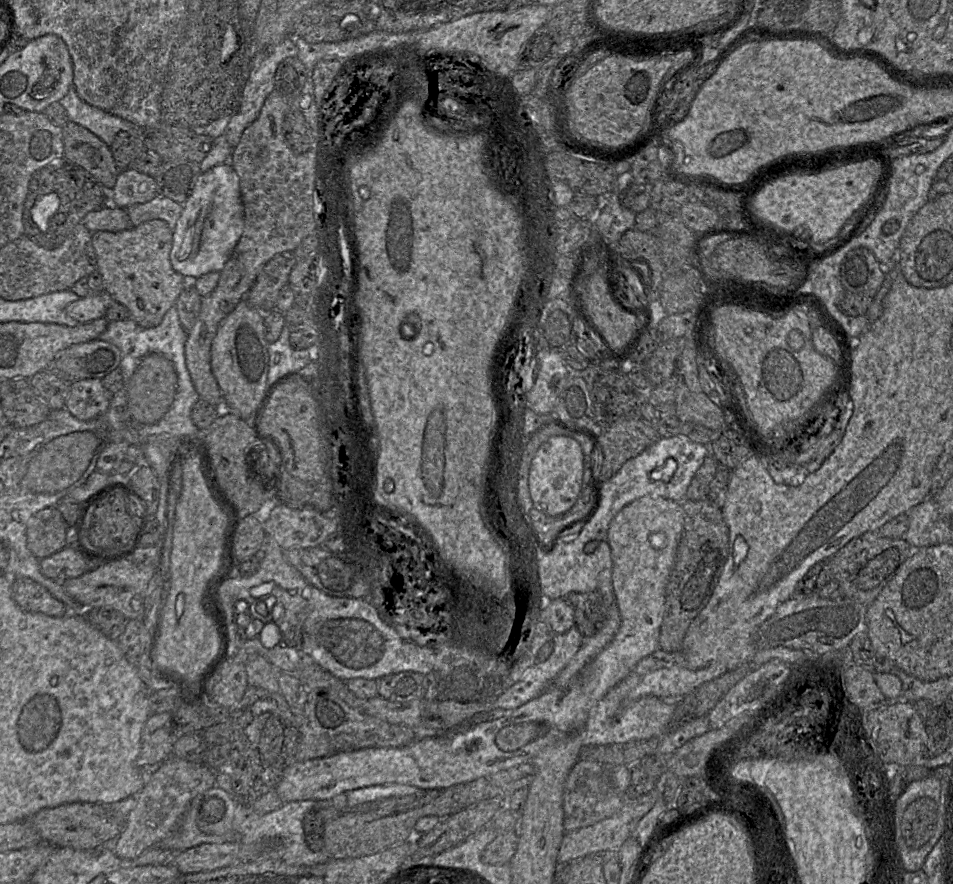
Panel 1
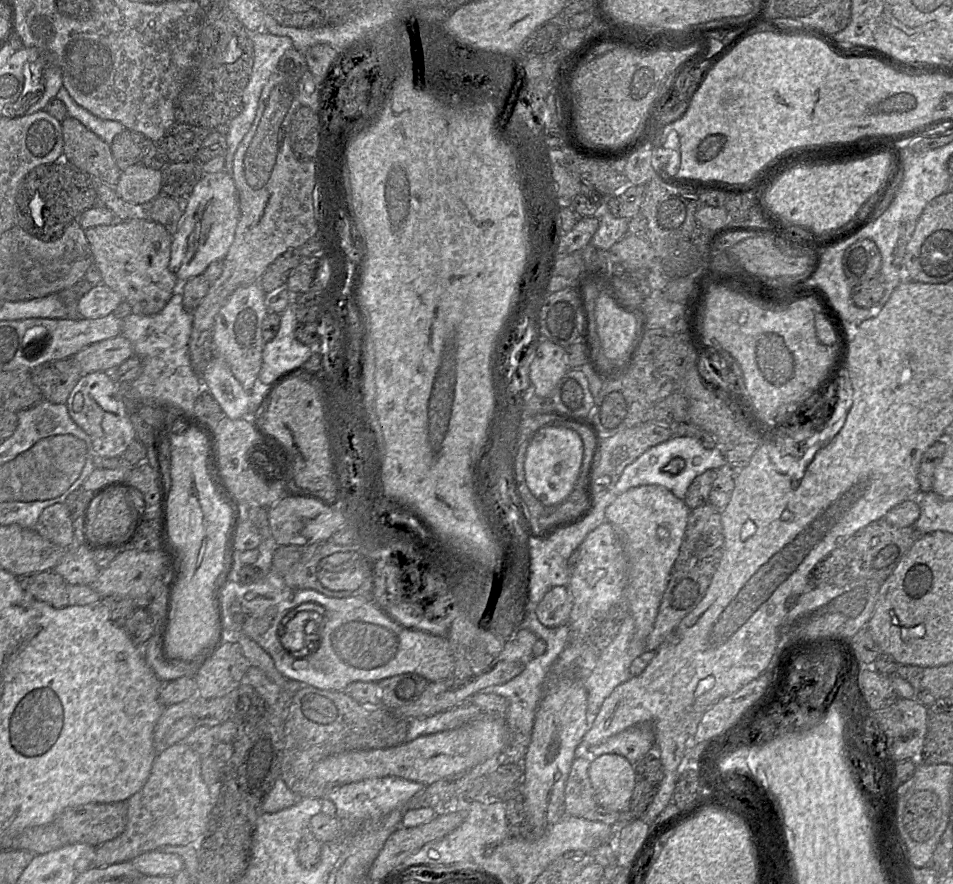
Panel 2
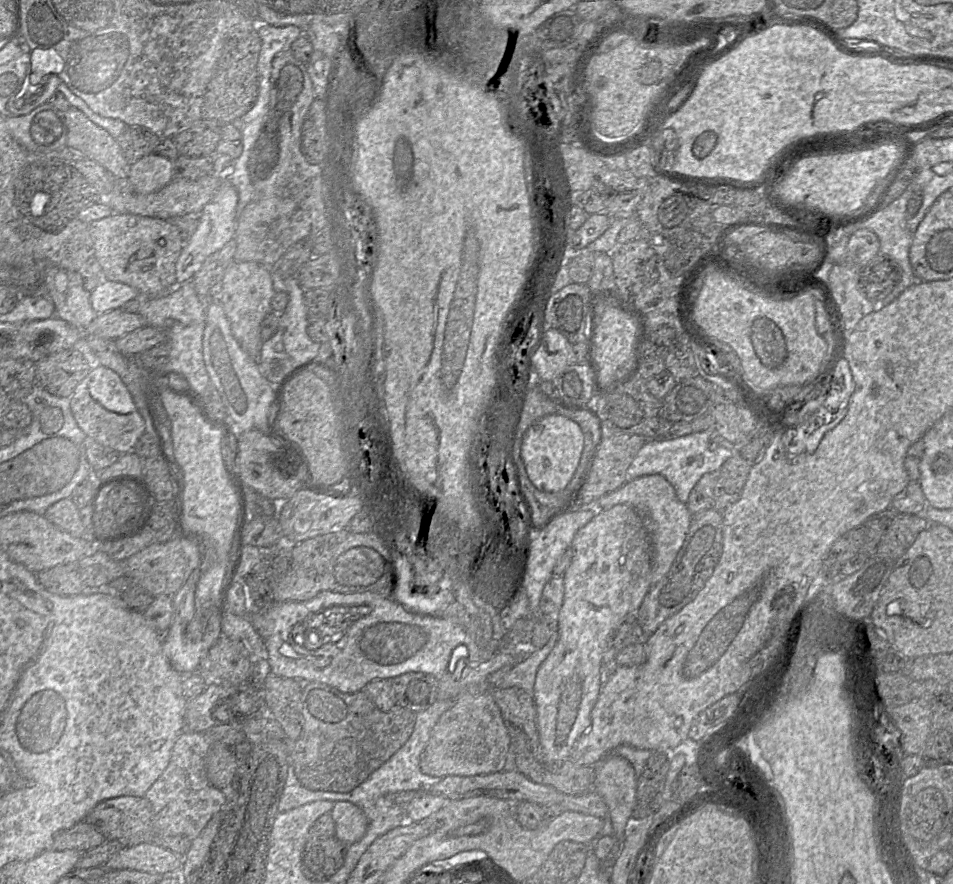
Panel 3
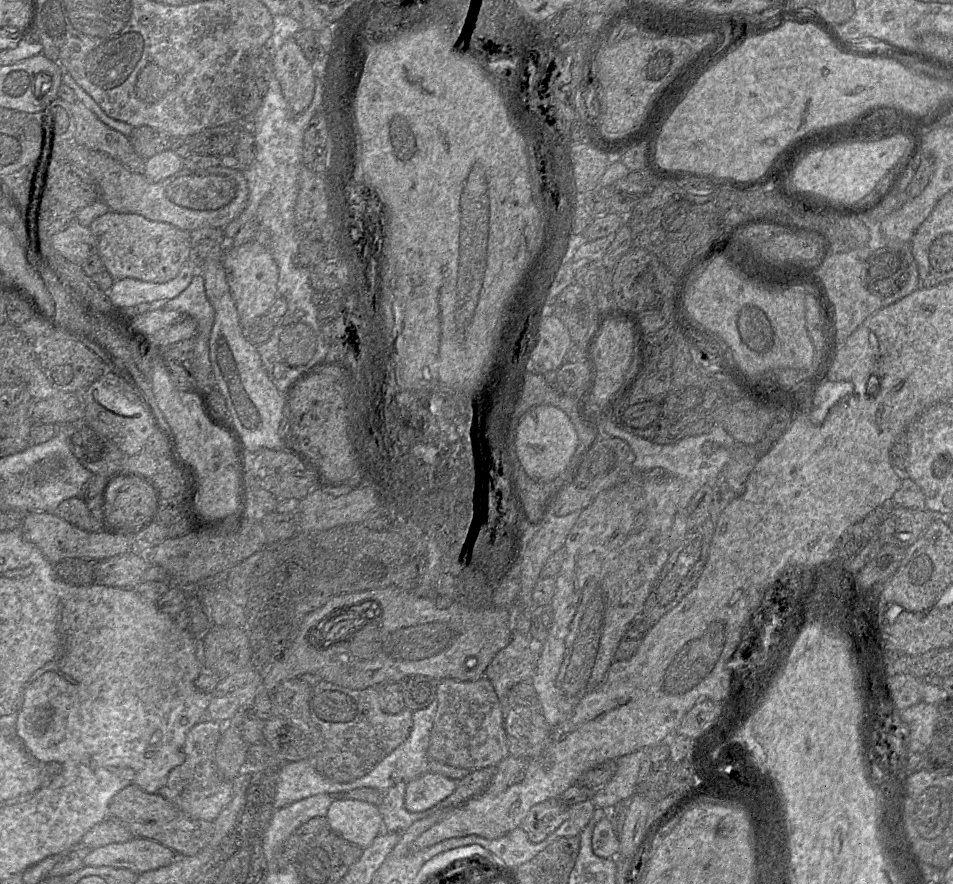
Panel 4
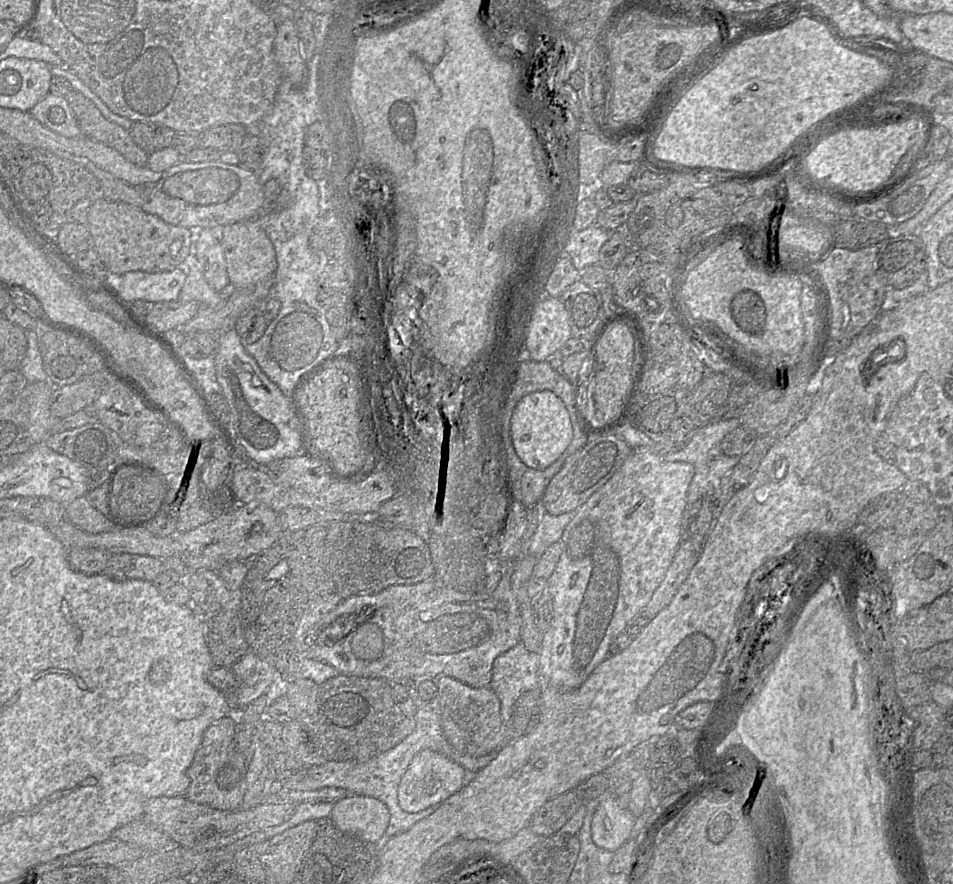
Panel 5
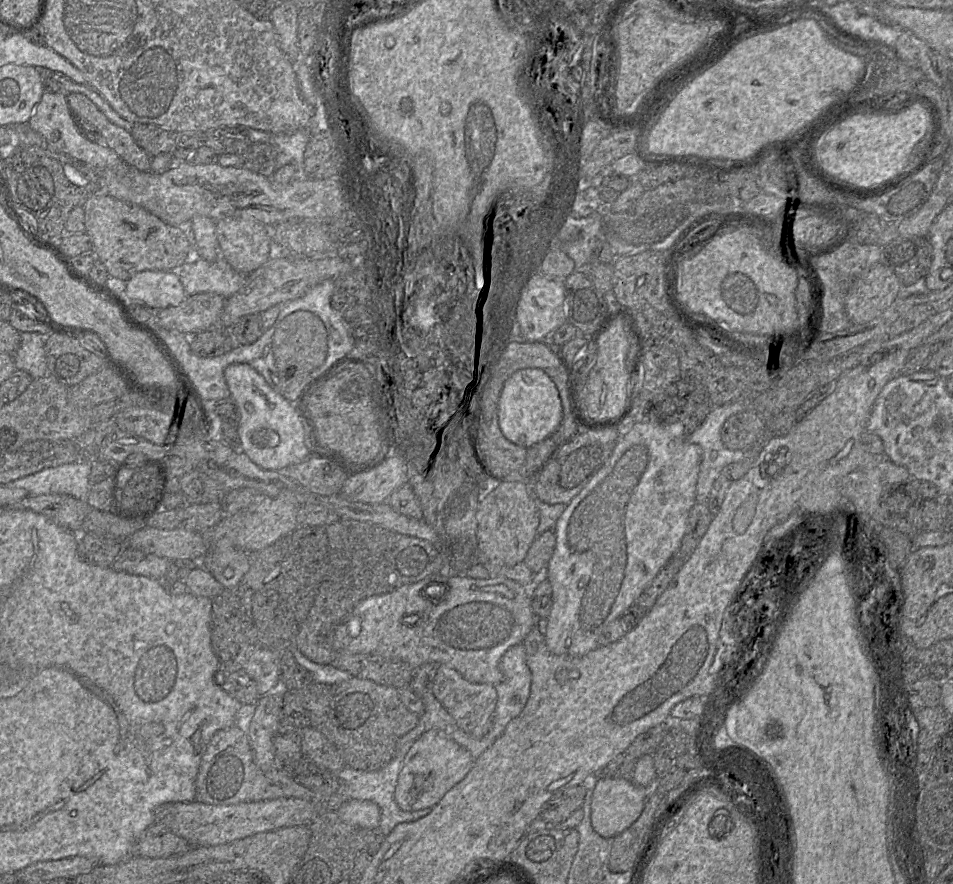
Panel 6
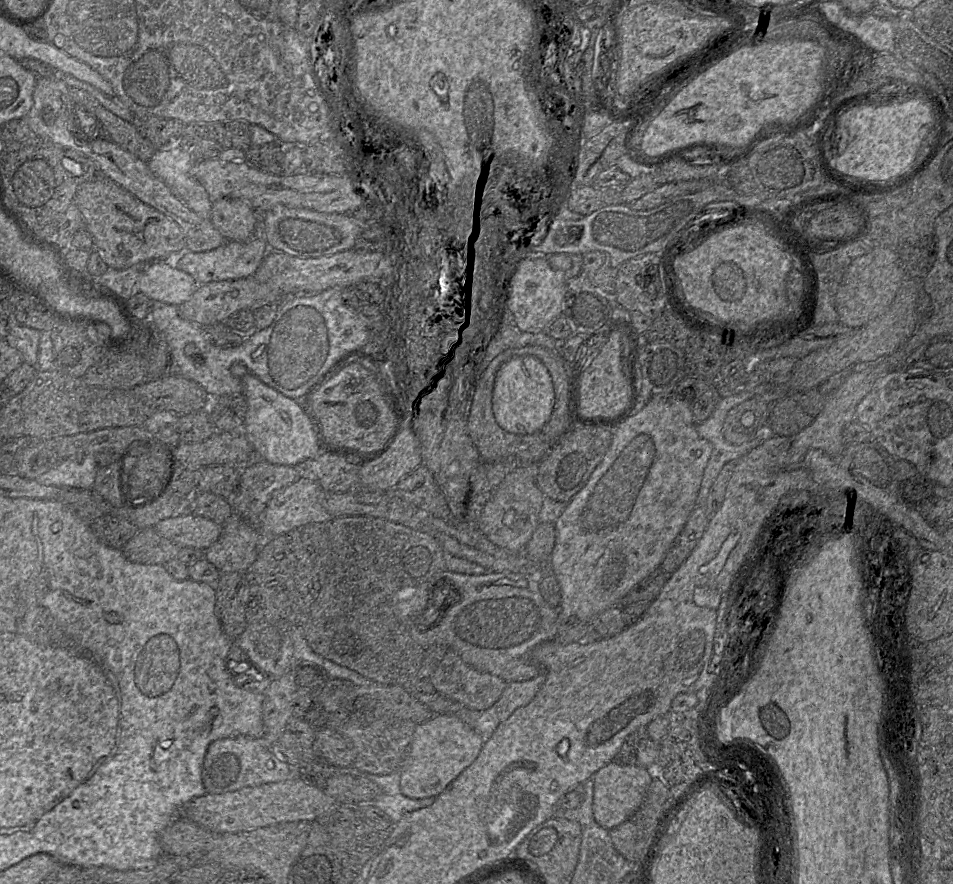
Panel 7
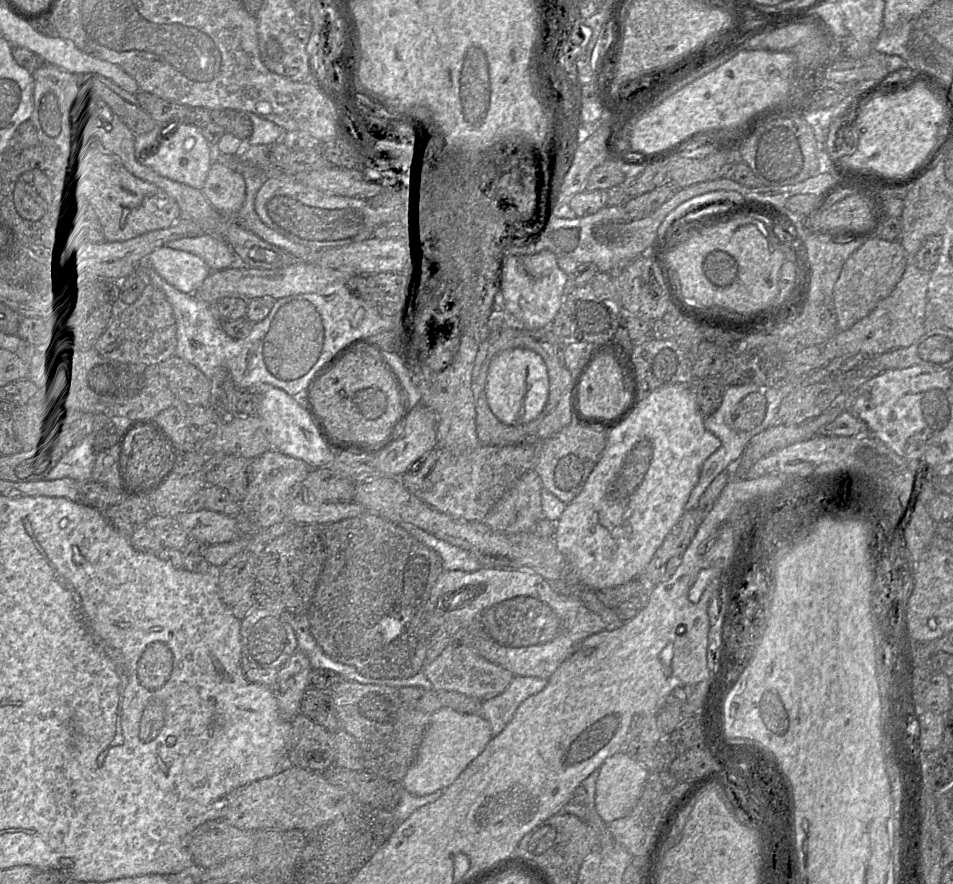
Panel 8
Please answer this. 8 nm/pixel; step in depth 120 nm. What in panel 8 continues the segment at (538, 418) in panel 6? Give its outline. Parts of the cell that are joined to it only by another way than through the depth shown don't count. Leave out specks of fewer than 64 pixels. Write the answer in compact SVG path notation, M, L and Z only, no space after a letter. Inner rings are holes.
M530 349L504 350L490 361L485 393L492 412L504 424L517 426L535 420L548 402L549 390L546 363L538 353Z

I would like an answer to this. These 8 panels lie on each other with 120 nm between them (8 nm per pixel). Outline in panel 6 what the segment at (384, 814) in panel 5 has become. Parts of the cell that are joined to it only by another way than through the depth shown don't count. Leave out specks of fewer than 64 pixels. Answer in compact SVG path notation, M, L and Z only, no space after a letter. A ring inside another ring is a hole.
M347 800L336 812L344 823L353 827L375 829L380 826L380 808L369 800Z

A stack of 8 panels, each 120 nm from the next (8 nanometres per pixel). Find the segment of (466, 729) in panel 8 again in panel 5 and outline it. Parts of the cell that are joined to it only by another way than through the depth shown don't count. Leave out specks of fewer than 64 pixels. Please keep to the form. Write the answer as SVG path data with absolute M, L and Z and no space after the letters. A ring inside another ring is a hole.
M425 749L417 753L409 764L398 787L400 807L408 813L416 813L435 804L441 804L458 792L467 782L468 772L448 757Z

